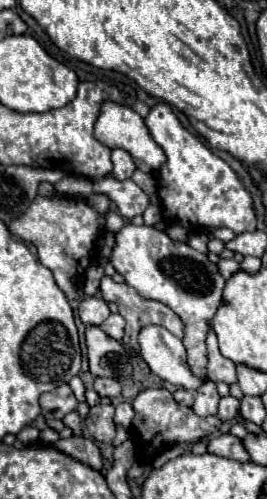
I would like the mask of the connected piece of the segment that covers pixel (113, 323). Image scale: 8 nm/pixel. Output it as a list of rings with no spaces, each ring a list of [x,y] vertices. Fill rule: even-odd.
[[[111,314],[103,324],[101,330],[107,332],[111,338],[121,340],[123,338],[123,330],[125,330],[125,318],[121,314]]]

